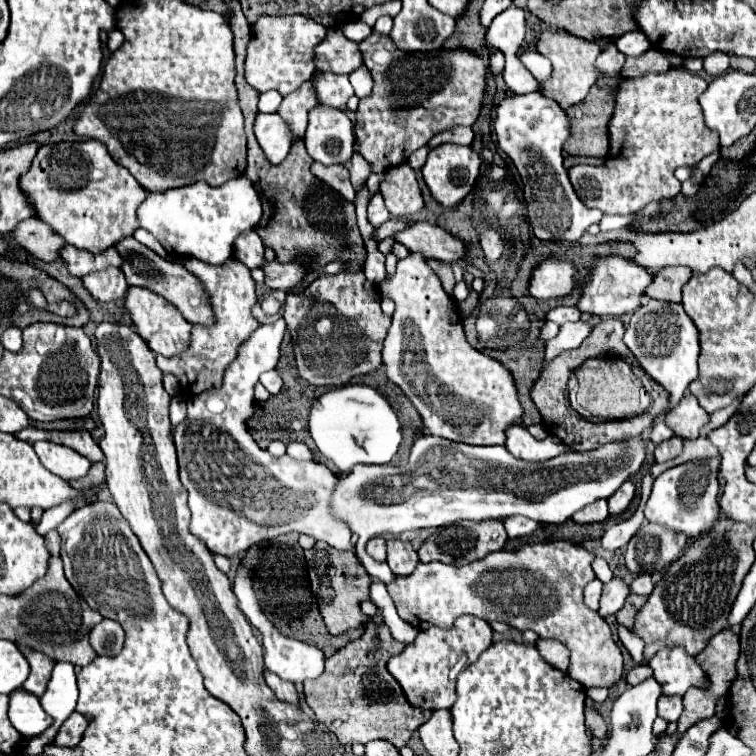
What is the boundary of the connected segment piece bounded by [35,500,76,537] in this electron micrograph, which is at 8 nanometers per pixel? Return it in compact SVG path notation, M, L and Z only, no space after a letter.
M67 500L59 506L45 510L39 524L35 527L37 533L44 537L49 531L56 529L75 510L75 504L75 500Z

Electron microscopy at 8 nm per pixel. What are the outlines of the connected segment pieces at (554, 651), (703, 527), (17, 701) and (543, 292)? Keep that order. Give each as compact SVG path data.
M537 640L537 650L539 654L545 658L545 662L549 662L553 668L557 670L567 670L569 666L569 650L555 640Z
M719 458L701 460L701 462L687 462L677 468L663 472L651 490L651 496L645 506L645 518L659 526L669 526L685 534L687 538L699 538L713 530L715 522L719 522L719 482L717 482Z
M23 686L9 694L9 720L25 740L41 734L51 724L51 716L41 708L39 698L25 692Z
M547 258L543 260L531 278L529 292L531 296L539 300L549 300L549 298L561 298L573 290L573 264L559 260L559 258Z

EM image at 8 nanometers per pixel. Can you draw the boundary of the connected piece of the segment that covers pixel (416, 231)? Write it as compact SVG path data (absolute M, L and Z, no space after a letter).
M425 220L409 222L401 234L395 234L395 242L401 242L409 252L419 252L425 258L437 258L443 262L465 258L465 244L459 238Z

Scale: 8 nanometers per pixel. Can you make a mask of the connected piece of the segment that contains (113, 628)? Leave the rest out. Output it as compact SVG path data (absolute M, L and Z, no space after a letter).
M107 618L99 622L89 634L89 642L97 656L117 656L123 648L123 638L123 628Z

